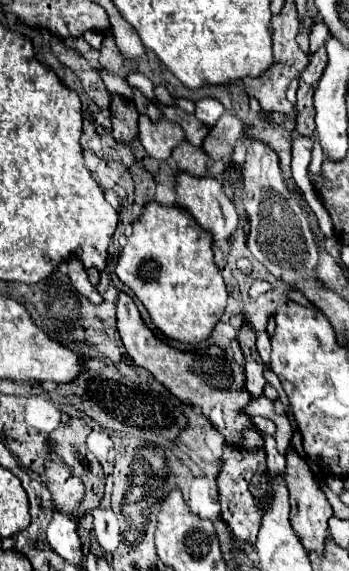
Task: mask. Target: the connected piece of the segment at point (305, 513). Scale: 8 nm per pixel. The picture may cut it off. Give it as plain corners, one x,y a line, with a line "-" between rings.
292,445
286,449
286,471
282,477
288,483
288,491
290,491
292,529
296,531
302,547
306,547
306,553
324,555
324,541
328,537
328,519
332,517
332,507
330,507
324,491
314,483
308,463
296,453
296,449

